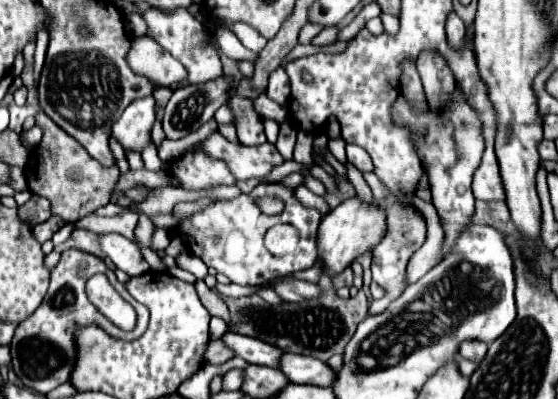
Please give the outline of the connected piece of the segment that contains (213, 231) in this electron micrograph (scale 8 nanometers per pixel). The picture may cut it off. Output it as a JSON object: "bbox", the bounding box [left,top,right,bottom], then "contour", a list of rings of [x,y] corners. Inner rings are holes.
{"bbox":[153,184,321,286],"contour":[[[259,184],[251,194],[241,194],[239,198],[227,200],[227,202],[215,202],[203,212],[195,214],[193,218],[185,222],[177,222],[173,214],[169,216],[157,216],[153,218],[155,226],[165,226],[173,228],[179,232],[187,234],[187,250],[199,256],[209,268],[215,268],[217,272],[225,274],[231,282],[241,284],[241,286],[255,286],[255,284],[267,284],[271,278],[277,278],[279,274],[291,276],[293,272],[307,270],[315,264],[315,230],[319,228],[321,222],[321,212],[313,208],[305,208],[297,198],[295,192],[281,186],[281,184]],[[257,198],[279,198],[285,208],[281,214],[267,216],[259,210]],[[279,222],[291,222],[299,230],[299,244],[297,250],[289,256],[273,256],[265,246],[263,246],[263,236],[265,232],[279,224]]]}

